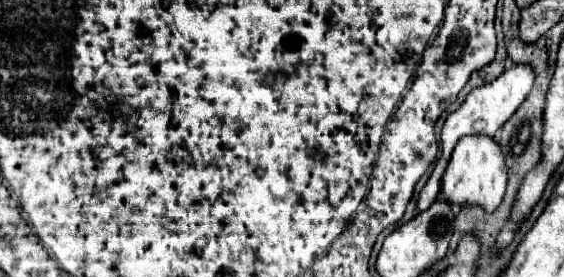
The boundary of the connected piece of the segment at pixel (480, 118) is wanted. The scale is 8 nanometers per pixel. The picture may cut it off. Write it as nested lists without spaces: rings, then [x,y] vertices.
[[[512,65],[508,71],[504,71],[496,81],[486,83],[482,87],[476,87],[466,101],[462,103],[462,107],[458,107],[452,115],[448,115],[444,127],[442,127],[442,155],[434,165],[434,171],[430,175],[430,179],[426,181],[424,189],[418,195],[418,203],[416,203],[416,213],[426,211],[438,197],[440,191],[440,179],[446,171],[446,163],[450,159],[452,149],[456,147],[456,143],[466,137],[466,135],[486,135],[486,137],[494,137],[498,133],[498,129],[510,119],[510,115],[514,115],[514,111],[522,105],[522,101],[526,99],[526,95],[530,93],[530,87],[534,83],[534,71],[530,71],[530,67],[526,65]]]

